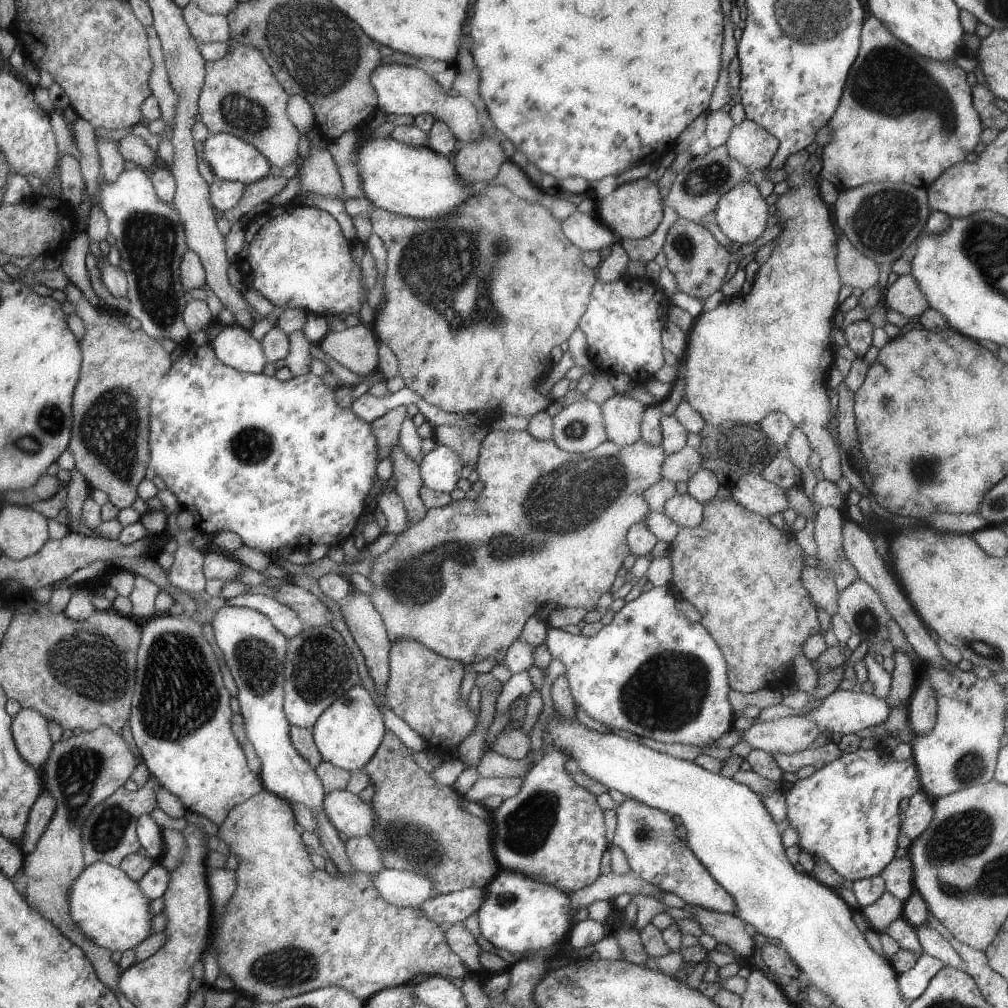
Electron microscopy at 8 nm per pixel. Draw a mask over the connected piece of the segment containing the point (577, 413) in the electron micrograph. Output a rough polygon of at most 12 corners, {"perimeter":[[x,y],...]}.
{"perimeter":[[582,399],[553,417],[553,441],[571,453],[609,440],[601,405]]}

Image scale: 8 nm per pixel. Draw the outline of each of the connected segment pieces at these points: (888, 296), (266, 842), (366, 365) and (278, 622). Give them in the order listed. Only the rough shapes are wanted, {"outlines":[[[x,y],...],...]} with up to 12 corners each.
{"outlines":[[[911,274],[886,290],[888,308],[907,317],[930,309],[928,297]],[[286,798],[217,835],[240,858],[215,930],[255,1001],[366,1002],[463,979],[436,921],[375,874],[316,870]],[[372,327],[329,330],[322,352],[363,377],[378,370]],[[241,594],[231,607],[258,609],[288,639],[305,627],[294,609],[266,595]]]}

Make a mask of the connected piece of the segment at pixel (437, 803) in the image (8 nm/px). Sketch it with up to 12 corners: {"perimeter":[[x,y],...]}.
{"perimeter":[[390,729],[363,767],[383,866],[438,895],[500,870],[464,812]]}

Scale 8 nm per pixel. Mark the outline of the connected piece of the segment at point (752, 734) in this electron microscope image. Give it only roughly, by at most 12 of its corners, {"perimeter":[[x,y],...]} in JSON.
{"perimeter":[[807,716],[759,722],[741,731],[753,749],[790,754],[820,734]]}

